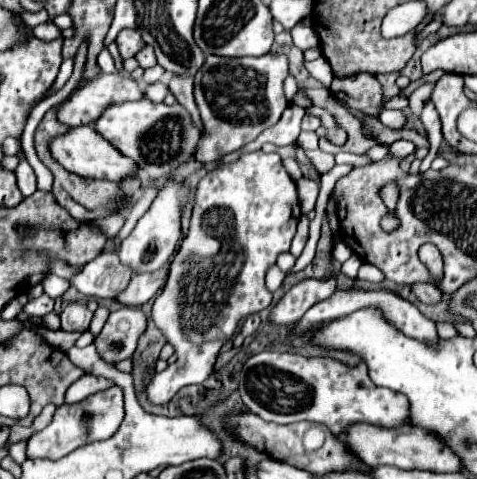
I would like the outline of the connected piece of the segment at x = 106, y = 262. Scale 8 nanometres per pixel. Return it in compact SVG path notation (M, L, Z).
M101 253L91 263L87 263L87 267L83 267L77 277L69 279L69 283L87 297L115 299L115 295L127 287L129 279L131 269L123 267L117 255Z

